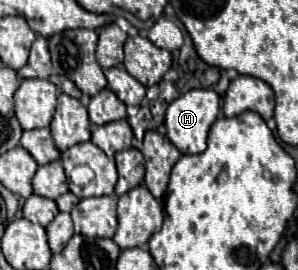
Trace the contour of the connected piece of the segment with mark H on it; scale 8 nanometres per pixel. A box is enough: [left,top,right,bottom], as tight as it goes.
[165,90,219,154]

